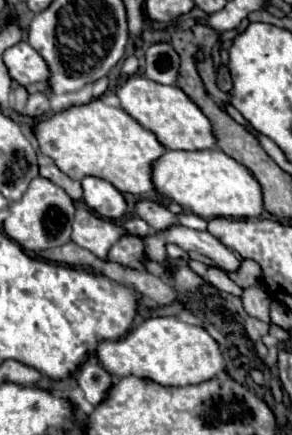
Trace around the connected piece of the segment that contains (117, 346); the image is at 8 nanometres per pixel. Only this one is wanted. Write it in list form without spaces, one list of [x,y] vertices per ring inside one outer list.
[[[151,317],[119,341],[99,341],[99,363],[113,377],[141,377],[159,385],[191,385],[213,379],[223,371],[223,357],[215,339],[203,329],[175,317]]]

